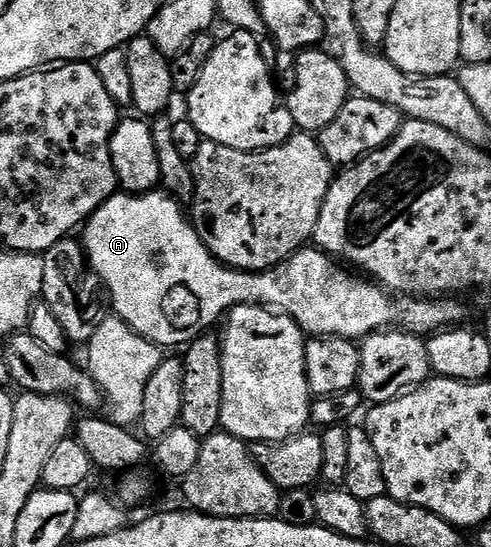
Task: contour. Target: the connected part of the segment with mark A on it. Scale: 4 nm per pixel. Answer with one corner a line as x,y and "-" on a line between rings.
162,190
141,194
115,194
109,196
84,225
84,251
89,267
106,283
110,300
114,303
113,311
118,319
124,321
133,332
163,349
169,350
177,344
189,346
193,340
207,335
213,329
210,327
218,319
219,323
231,308
238,308
241,304
260,304
291,316
307,337
339,336
355,342
374,332
397,325
394,324
397,320
402,323
399,325
405,331
423,338
461,325
465,321
462,319
465,318
466,312
457,304
457,299
395,298
381,284
355,274
317,246
301,248
284,262
263,272
240,272
236,268
229,268
228,265
221,264
208,250
208,246
194,229
191,217
187,213
185,216
182,208
183,205
179,201

